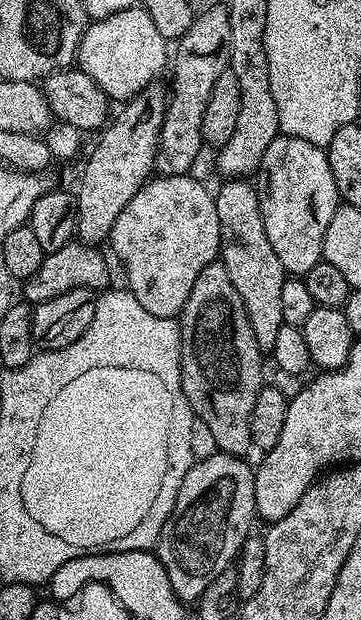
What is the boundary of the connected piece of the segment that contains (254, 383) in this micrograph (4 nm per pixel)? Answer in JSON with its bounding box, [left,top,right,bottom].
[177,261,265,456]

